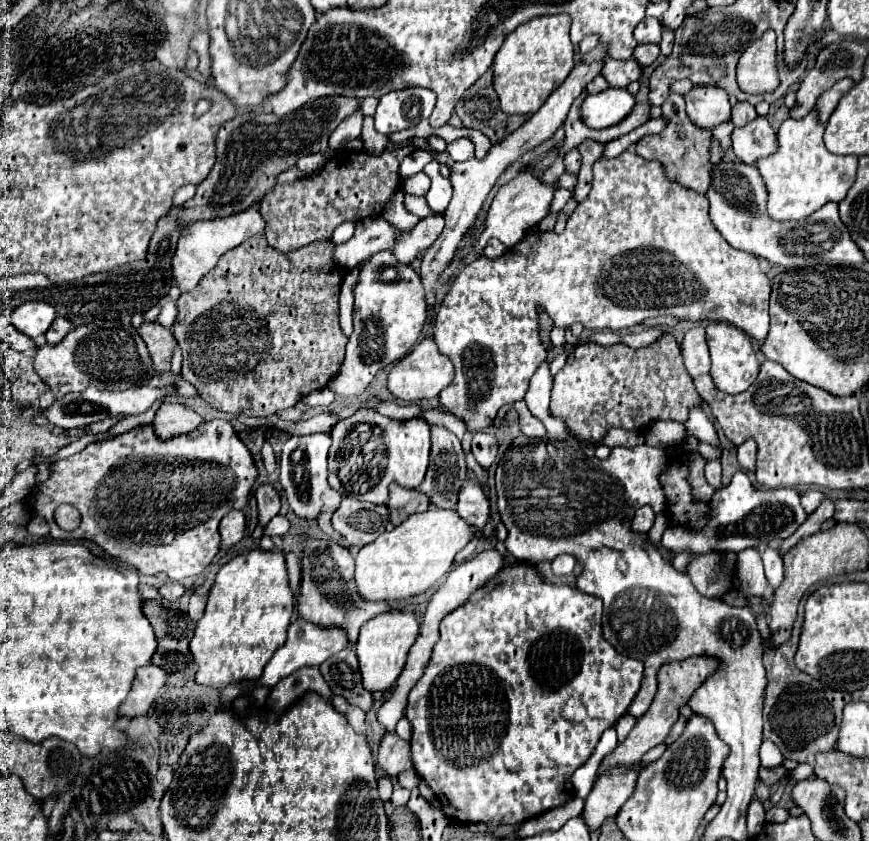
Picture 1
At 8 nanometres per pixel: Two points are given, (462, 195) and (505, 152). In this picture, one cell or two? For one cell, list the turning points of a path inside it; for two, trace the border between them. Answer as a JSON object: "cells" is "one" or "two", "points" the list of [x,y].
{"cells":"one","points":[[481,174]]}

